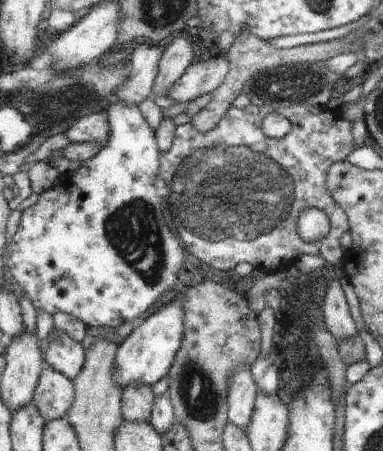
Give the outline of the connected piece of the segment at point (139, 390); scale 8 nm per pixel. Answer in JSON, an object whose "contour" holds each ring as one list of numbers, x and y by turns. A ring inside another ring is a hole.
{"contour":[[129,385,124,388,124,414,133,423,152,423,155,407,154,387,151,385]]}

